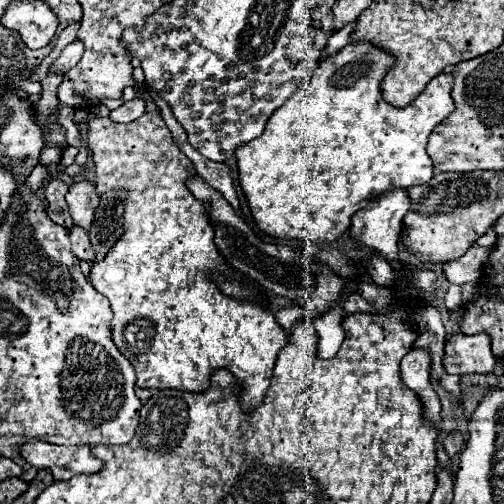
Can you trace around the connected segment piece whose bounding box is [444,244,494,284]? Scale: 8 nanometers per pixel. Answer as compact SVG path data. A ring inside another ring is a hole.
M472 244L468 248L468 252L458 258L458 260L452 260L444 266L444 274L448 278L450 284L466 284L466 282L476 282L482 274L482 266L484 266L484 260L492 254L492 248L480 248L476 244Z

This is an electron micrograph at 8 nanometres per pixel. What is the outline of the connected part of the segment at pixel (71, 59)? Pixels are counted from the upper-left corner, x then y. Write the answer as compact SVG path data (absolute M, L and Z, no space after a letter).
M74 40L72 44L68 44L60 58L50 66L50 72L56 72L56 74L66 74L70 68L74 68L74 64L82 58L82 52L84 52L84 46L80 40Z

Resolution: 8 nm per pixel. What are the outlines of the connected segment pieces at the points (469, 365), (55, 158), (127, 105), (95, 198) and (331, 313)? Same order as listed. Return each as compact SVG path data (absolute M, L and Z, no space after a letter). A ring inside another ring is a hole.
M462 332L452 334L446 342L444 354L444 370L448 374L486 374L492 372L496 364L496 356L490 350L490 340L486 332L464 336Z
M44 142L44 148L40 152L40 164L44 164L44 166L54 164L54 162L60 162L60 158L62 158L62 148Z
M136 96L136 98L132 98L130 102L124 102L120 108L112 110L112 112L110 112L110 118L112 118L114 122L126 124L126 122L138 120L142 114L144 114L144 100Z
M88 180L74 182L66 192L66 202L68 202L74 224L88 230L92 224L92 218L94 218L94 210L100 202L100 196L98 196L94 184Z
M336 306L336 308L328 310L324 316L314 320L314 328L320 336L320 342L318 342L318 356L320 358L332 358L340 350L342 340L344 340L344 330L340 326L342 316L344 314L342 314L340 306Z

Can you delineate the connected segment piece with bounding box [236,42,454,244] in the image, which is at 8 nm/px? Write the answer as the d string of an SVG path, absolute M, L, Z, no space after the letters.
M350 42L348 46L344 46L342 50L338 50L336 54L328 56L326 60L322 60L316 68L316 72L312 74L310 82L304 84L294 96L290 96L288 102L284 102L268 120L262 136L254 138L252 142L248 144L242 144L240 148L236 148L236 158L238 158L238 172L240 172L240 186L248 198L248 204L250 204L250 210L252 210L252 216L258 224L258 228L270 236L276 236L276 238L288 238L288 240L294 240L294 238L300 238L300 240L306 240L306 242L316 242L316 244L322 244L322 242L332 242L336 240L342 232L346 232L350 228L350 220L352 216L356 214L356 210L364 208L366 202L390 188L412 188L412 186L418 186L418 184L426 184L434 170L432 170L432 160L430 156L426 154L426 142L428 142L428 136L430 132L434 130L436 124L440 124L446 116L450 116L454 112L454 102L452 102L452 96L450 96L450 90L452 90L452 84L454 84L454 76L452 74L446 74L442 72L440 76L436 76L434 80L430 80L430 84L424 88L424 92L414 98L414 102L410 102L406 108L396 108L392 104L388 104L384 98L382 98L382 80L384 76L388 74L388 70L394 66L396 58L390 54L390 52L384 52L382 48L370 44L370 42Z

